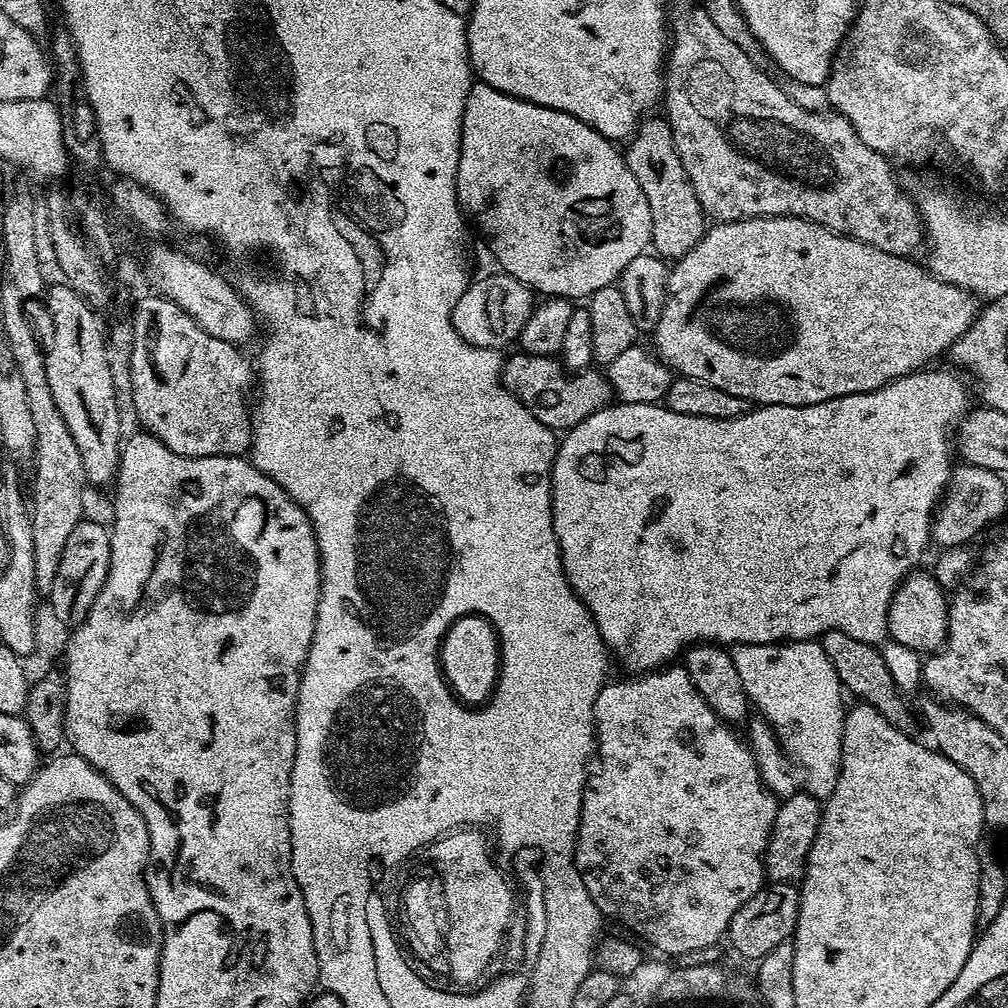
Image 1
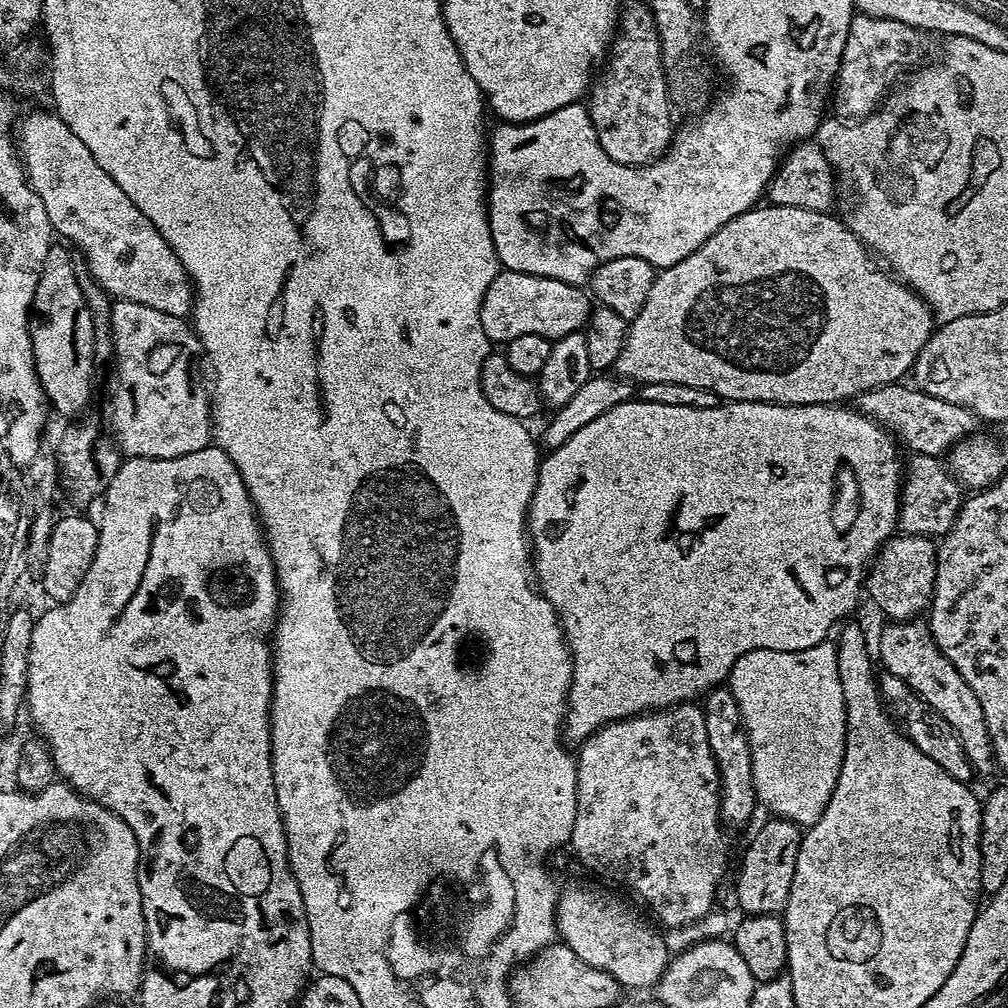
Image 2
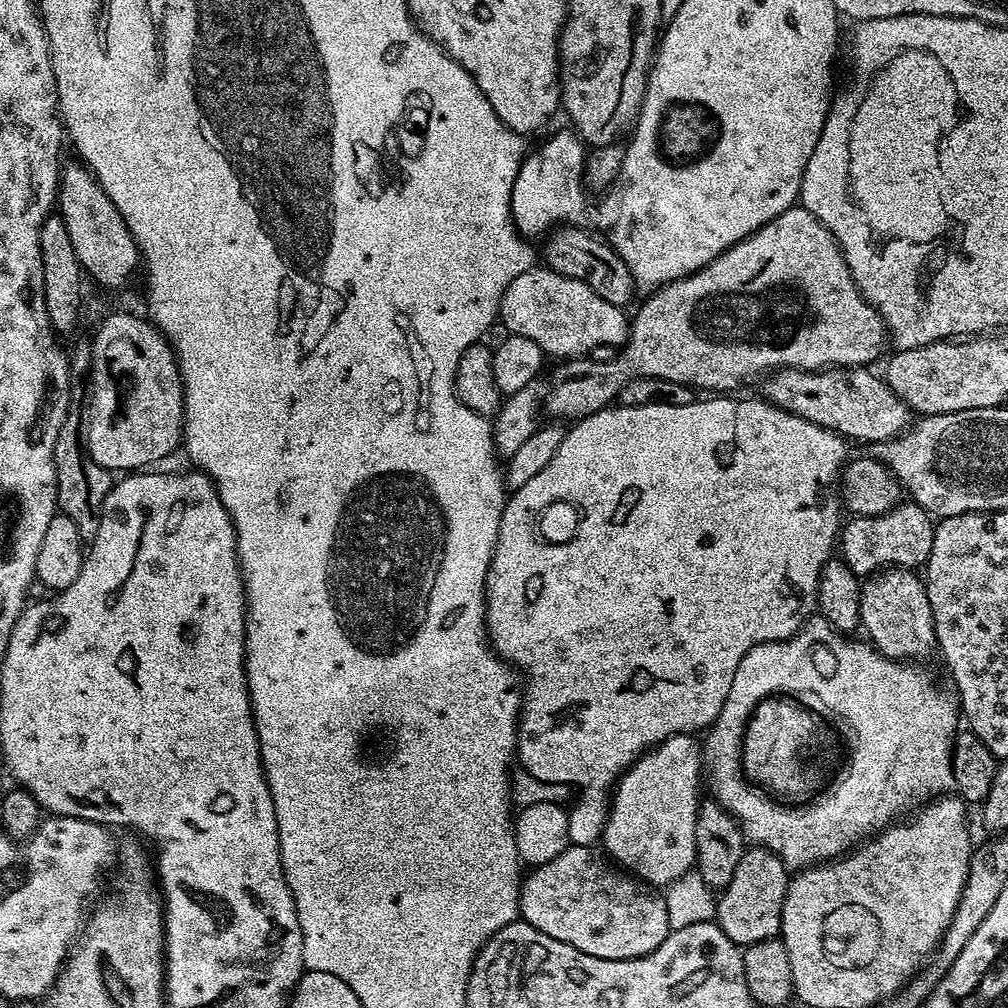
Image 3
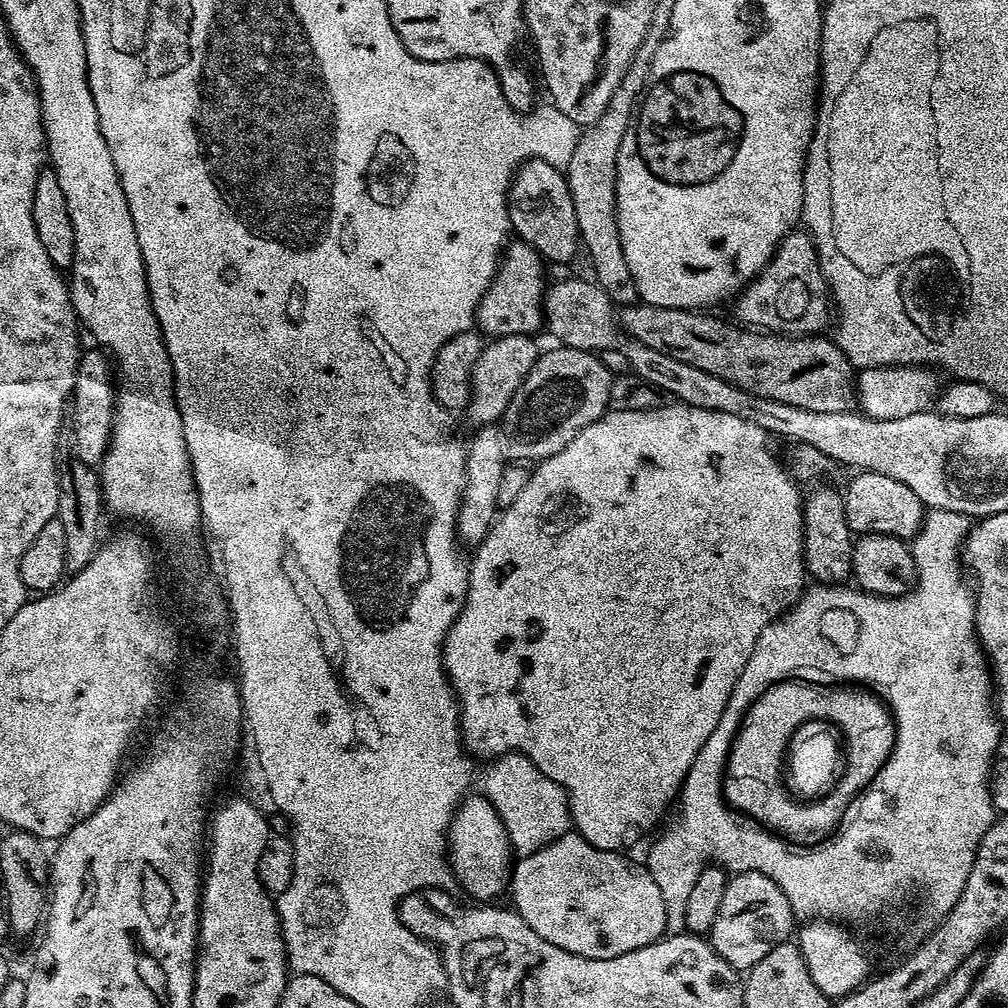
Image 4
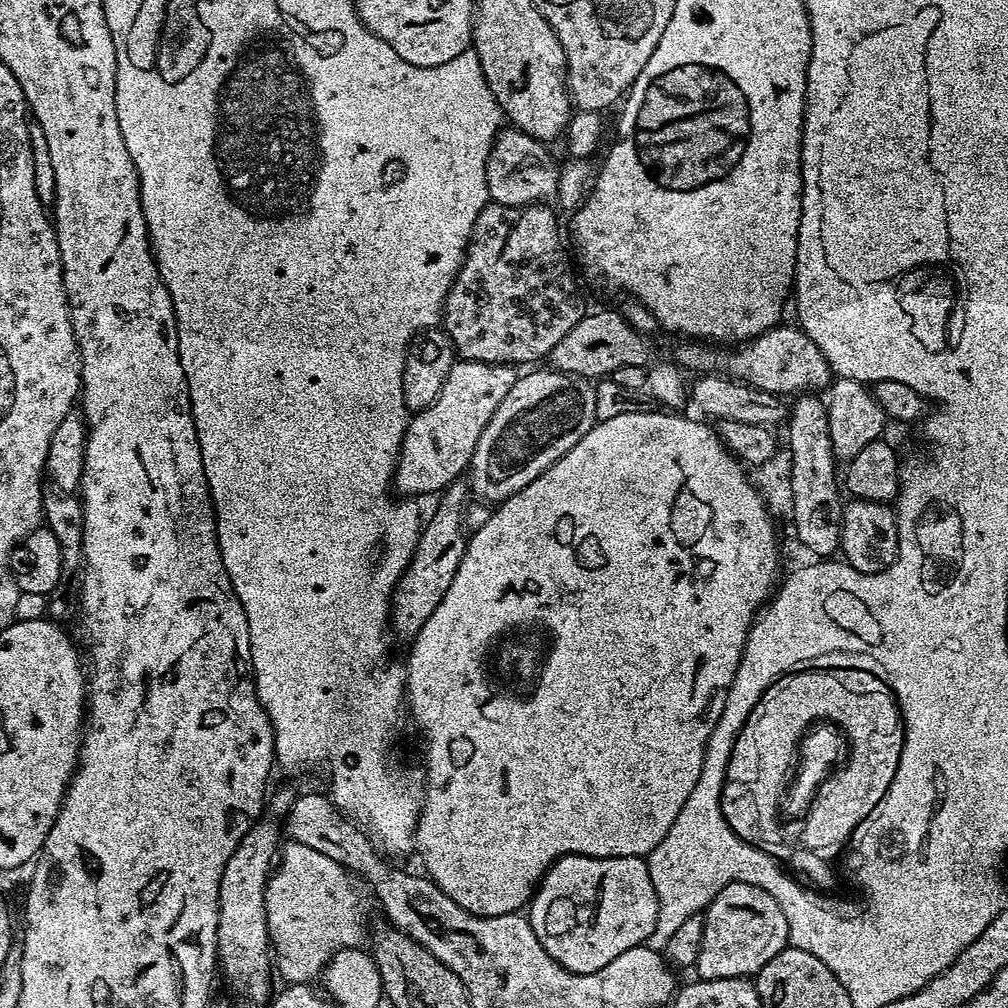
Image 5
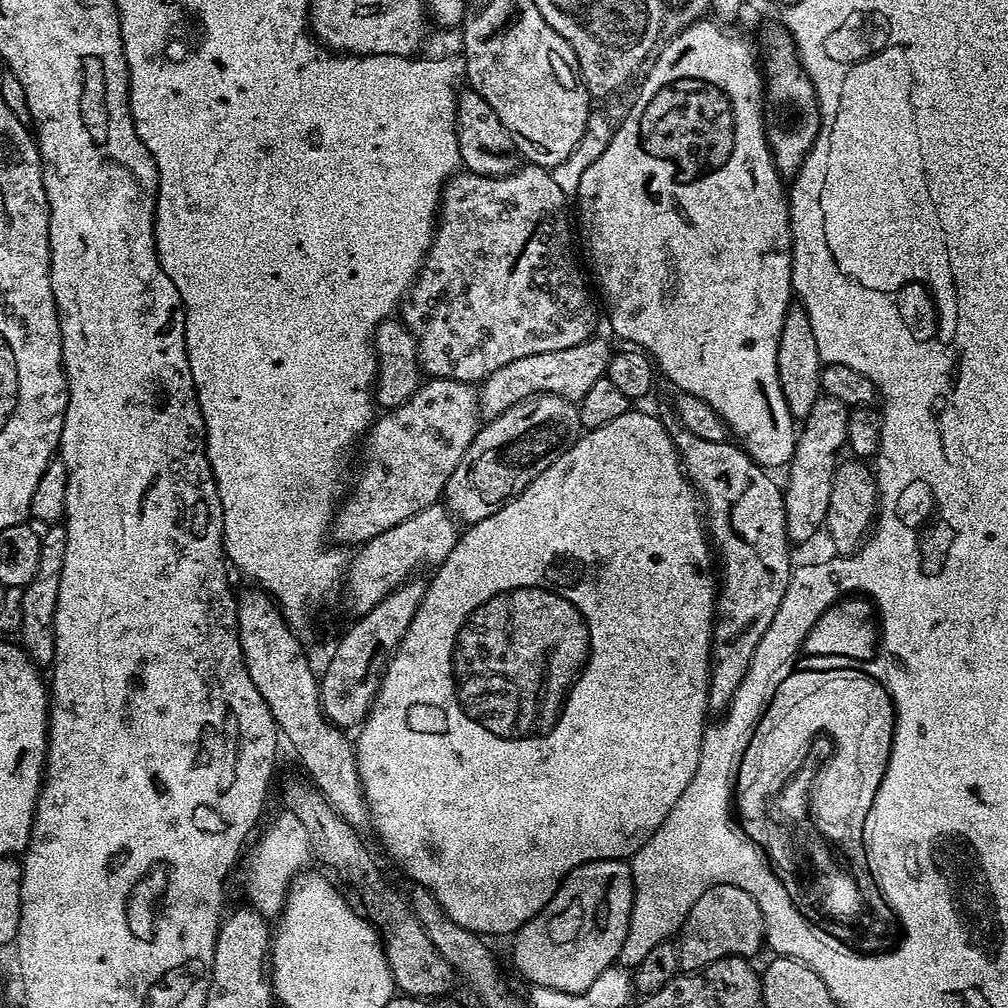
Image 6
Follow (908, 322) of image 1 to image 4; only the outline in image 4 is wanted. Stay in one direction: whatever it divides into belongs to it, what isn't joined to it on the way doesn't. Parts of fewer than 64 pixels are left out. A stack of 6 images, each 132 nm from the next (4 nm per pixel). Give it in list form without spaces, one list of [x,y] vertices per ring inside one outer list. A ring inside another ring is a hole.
[[[793,230],[781,244],[776,245],[772,261],[735,297],[735,304],[735,319],[752,330],[781,336],[815,336],[825,331],[823,328],[828,324],[828,316],[830,320],[830,286],[824,280],[820,259],[816,256],[816,248],[807,231]],[[563,346],[552,347],[556,348],[549,352],[541,351],[499,421],[504,455],[509,461],[547,460],[609,411],[608,391],[614,376],[599,361],[597,353]]]

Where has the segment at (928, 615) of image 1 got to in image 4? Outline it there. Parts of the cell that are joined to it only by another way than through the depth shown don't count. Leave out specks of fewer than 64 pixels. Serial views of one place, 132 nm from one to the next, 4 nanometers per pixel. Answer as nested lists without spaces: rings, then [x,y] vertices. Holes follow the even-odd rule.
[[[857,471],[853,476],[856,477],[849,482],[848,489],[843,489],[842,492],[849,532],[857,537],[870,534],[896,536],[902,541],[915,536],[917,528],[925,518],[926,509],[924,503],[914,494],[914,490],[882,474]]]

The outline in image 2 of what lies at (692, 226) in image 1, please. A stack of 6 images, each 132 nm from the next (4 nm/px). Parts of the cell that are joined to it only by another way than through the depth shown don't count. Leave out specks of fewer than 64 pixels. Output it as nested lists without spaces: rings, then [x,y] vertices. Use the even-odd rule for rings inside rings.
[[[644,3],[623,5],[618,35],[600,70],[586,93],[586,107],[602,150],[619,164],[643,166],[660,159],[672,143],[674,104],[668,95],[656,23]]]

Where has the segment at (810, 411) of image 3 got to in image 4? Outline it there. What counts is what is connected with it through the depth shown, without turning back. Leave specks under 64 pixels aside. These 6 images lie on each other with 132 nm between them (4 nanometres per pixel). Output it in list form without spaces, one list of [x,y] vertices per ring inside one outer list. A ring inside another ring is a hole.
[[[637,302],[619,309],[618,324],[625,337],[645,344],[650,350],[658,350],[658,354],[670,354],[670,358],[678,358],[678,362],[686,362],[686,366],[698,366],[698,370],[706,370],[706,374],[714,374],[714,378],[722,378],[754,396],[818,414],[838,414],[853,407],[854,369],[846,354],[842,354],[842,350],[836,345],[835,339],[823,340],[825,337],[820,334],[815,336],[769,334],[749,330],[735,323],[727,324],[724,320],[715,320],[708,315],[712,314],[705,314],[700,310],[663,308]]]

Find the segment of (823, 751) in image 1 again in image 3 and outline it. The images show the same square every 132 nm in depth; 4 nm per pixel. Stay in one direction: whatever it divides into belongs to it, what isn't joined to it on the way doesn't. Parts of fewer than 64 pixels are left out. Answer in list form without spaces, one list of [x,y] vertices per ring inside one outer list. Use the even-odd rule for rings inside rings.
[[[809,618],[789,640],[753,644],[742,662],[738,662],[734,682],[730,682],[730,694],[726,694],[726,702],[718,718],[702,740],[702,764],[706,769],[707,787],[708,784],[712,787],[711,795],[735,820],[739,820],[749,845],[770,849],[789,870],[803,870],[813,864],[835,860],[857,847],[865,838],[883,832],[897,818],[933,798],[951,793],[954,788],[952,741],[958,731],[957,701],[951,695],[948,697],[942,689],[935,688],[926,673],[916,673],[912,669],[915,667],[899,660],[888,660],[863,639],[852,639],[856,638],[845,638],[823,618]],[[779,695],[804,705],[817,717],[832,716],[832,720],[836,720],[836,731],[844,737],[847,745],[848,761],[842,779],[825,787],[801,808],[776,808],[762,802],[752,791],[744,788],[736,769],[744,741],[744,728],[752,717],[752,711],[769,696]]]

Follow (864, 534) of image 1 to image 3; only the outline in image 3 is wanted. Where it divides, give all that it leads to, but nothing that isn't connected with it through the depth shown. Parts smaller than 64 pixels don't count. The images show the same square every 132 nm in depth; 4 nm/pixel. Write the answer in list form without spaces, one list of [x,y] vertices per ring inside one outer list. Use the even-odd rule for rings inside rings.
[[[716,394],[711,398],[704,398],[708,400],[693,399],[692,403],[686,406],[666,406],[665,404],[647,404],[637,408],[609,406],[594,414],[577,419],[572,426],[576,428],[569,427],[567,429],[562,438],[562,446],[558,446],[559,453],[554,454],[550,466],[546,466],[546,470],[542,470],[542,474],[537,474],[526,486],[513,491],[510,496],[510,506],[504,509],[504,519],[498,530],[496,549],[492,555],[492,561],[488,567],[488,577],[484,583],[484,626],[488,630],[488,642],[491,644],[493,652],[500,659],[508,661],[513,668],[519,670],[523,675],[524,672],[528,675],[528,681],[523,681],[522,684],[522,703],[516,730],[516,752],[519,763],[520,760],[524,763],[521,764],[523,771],[544,783],[560,783],[567,784],[573,789],[580,788],[576,809],[572,808],[570,812],[571,843],[595,845],[601,839],[604,833],[604,824],[608,820],[610,793],[615,789],[616,781],[619,780],[622,773],[636,761],[636,757],[648,749],[656,747],[657,744],[671,736],[703,733],[718,718],[718,714],[726,702],[726,694],[730,694],[730,682],[734,682],[734,670],[738,670],[738,662],[742,662],[742,658],[750,651],[753,644],[769,644],[775,640],[789,640],[793,634],[803,628],[816,608],[816,583],[820,581],[820,570],[829,560],[833,559],[834,549],[837,547],[838,537],[842,531],[841,501],[834,495],[833,489],[832,492],[828,488],[820,489],[820,484],[835,485],[839,481],[842,469],[850,459],[849,441],[845,437],[839,436],[838,433],[831,432],[828,428],[811,424],[809,420],[798,414],[790,414],[786,410],[768,403],[767,399],[735,400],[736,398],[732,394]]]

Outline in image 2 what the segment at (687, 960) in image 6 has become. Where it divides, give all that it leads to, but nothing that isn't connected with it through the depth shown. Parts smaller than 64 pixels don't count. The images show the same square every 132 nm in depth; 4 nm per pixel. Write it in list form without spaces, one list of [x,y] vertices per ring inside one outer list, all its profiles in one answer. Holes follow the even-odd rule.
[[[769,818],[751,834],[752,841],[740,860],[740,873],[736,876],[736,900],[740,903],[741,913],[775,916],[783,913],[788,901],[790,882],[794,878],[794,862],[798,862],[802,828],[788,820]]]

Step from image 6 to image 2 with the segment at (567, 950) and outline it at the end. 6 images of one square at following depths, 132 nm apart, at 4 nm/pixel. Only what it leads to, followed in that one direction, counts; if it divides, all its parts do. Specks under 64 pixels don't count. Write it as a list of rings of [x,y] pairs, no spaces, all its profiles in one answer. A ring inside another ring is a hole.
[[[564,888],[560,893],[560,898],[556,902],[556,931],[559,939],[586,966],[594,966],[606,974],[610,974],[620,983],[621,989],[628,988],[648,988],[651,989],[660,981],[664,974],[664,969],[670,963],[670,953],[668,951],[668,940],[660,937],[646,921],[640,920],[640,916],[624,900],[619,900],[612,892],[603,892],[600,888]]]

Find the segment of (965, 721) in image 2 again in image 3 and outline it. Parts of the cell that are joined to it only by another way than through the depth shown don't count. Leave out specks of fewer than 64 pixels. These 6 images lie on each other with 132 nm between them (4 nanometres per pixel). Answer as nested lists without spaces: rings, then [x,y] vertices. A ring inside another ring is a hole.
[[[885,568],[875,576],[867,577],[860,590],[860,622],[863,631],[868,631],[867,639],[888,660],[916,662],[919,656],[937,647],[934,618],[930,610],[930,598],[925,581],[915,571],[908,568]]]

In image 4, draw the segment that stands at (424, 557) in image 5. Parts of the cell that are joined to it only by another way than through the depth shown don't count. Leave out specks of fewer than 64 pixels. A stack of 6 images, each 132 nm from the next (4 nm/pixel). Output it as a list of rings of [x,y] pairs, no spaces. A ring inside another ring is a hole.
[[[480,426],[475,429],[472,441],[467,441],[464,457],[464,489],[460,491],[460,505],[456,511],[456,539],[461,545],[469,544],[472,550],[479,548],[486,534],[493,531],[498,515],[498,482],[506,466],[500,429],[496,426]]]

